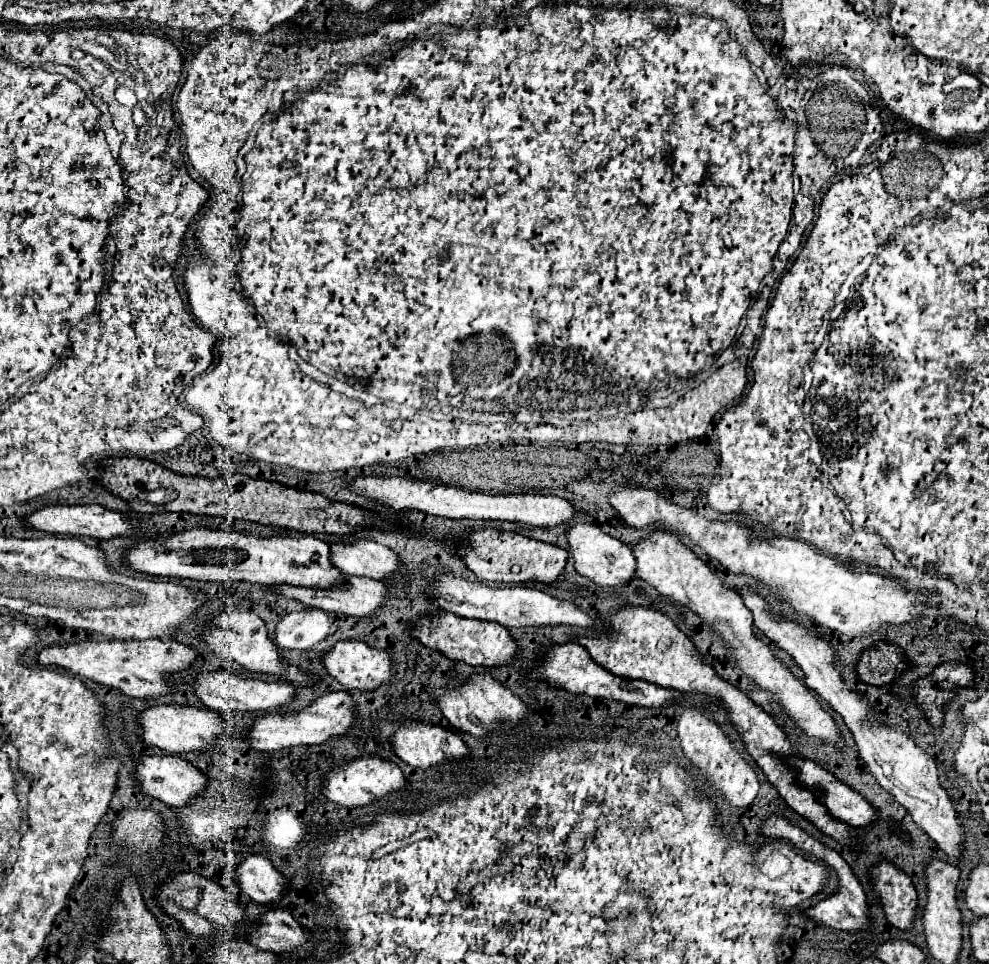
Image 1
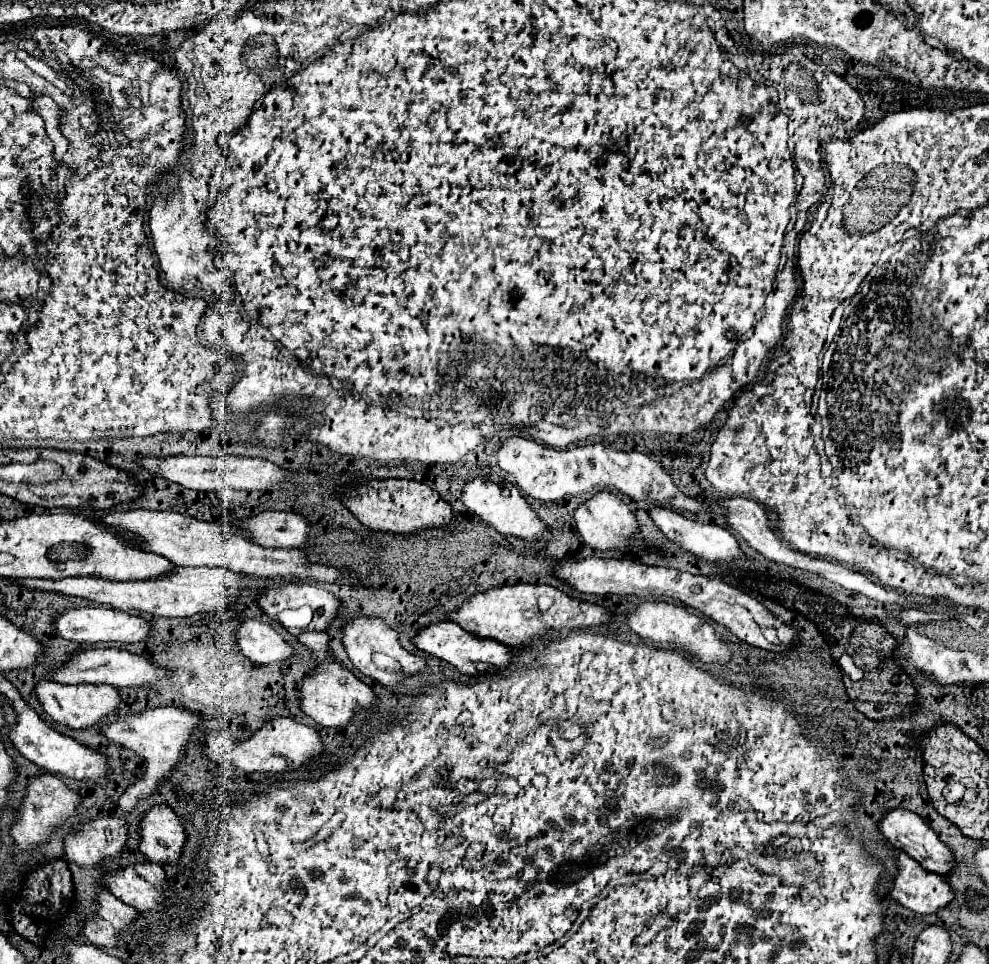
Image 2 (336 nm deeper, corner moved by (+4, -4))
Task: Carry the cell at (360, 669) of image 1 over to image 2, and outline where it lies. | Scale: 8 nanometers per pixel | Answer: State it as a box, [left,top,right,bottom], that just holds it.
[234,619,294,665]

